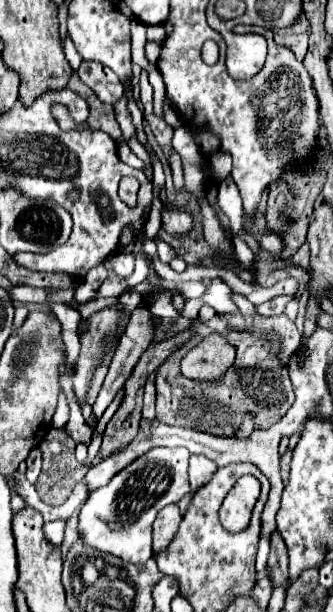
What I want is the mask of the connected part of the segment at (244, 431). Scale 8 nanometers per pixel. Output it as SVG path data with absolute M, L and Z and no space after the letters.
M248 411L248 413L242 413L242 421L240 421L240 425L238 425L238 429L236 429L236 437L238 439L250 439L250 435L254 433L254 413L252 411Z

